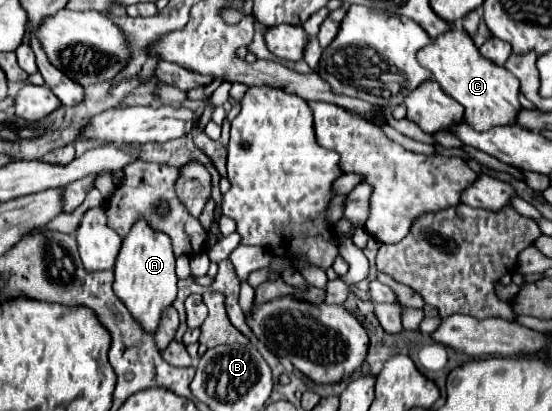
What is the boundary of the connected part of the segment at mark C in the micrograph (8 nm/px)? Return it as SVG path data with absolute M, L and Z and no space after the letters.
M451 23L445 33L431 41L431 45L419 49L417 59L423 67L431 71L433 79L441 85L441 89L465 107L465 121L473 129L483 131L495 125L513 123L521 107L517 99L519 81L505 67L483 57L473 37L461 25Z

